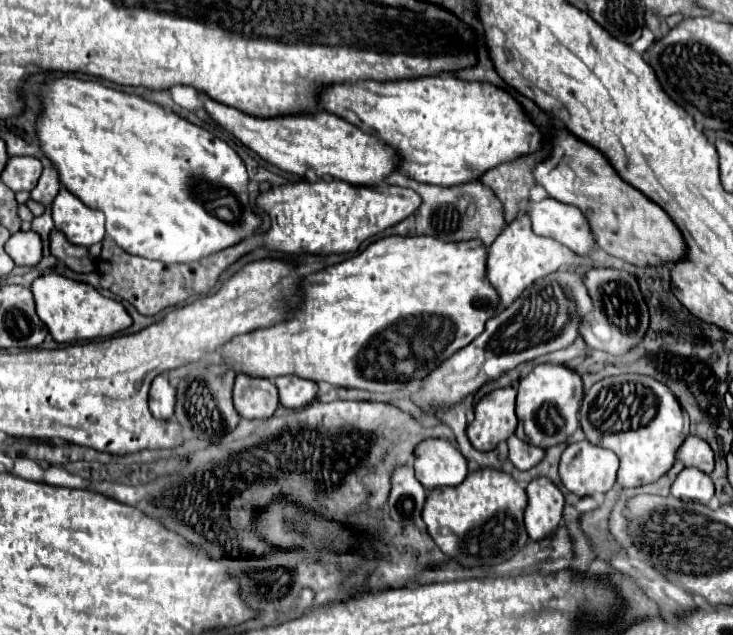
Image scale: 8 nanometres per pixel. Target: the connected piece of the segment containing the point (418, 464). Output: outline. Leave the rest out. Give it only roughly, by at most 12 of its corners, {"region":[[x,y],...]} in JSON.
{"region":[[446,439],[414,449],[416,479],[428,487],[458,485],[468,465]]}

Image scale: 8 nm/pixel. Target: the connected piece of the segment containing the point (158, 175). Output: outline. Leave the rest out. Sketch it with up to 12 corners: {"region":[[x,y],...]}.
{"region":[[44,81],[36,137],[130,255],[260,225],[244,161],[138,95]]}

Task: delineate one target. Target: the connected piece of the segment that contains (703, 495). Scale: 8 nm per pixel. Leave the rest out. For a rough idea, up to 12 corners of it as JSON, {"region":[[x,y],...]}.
{"region":[[686,467],[670,493],[682,501],[708,505],[714,483],[708,473]]}

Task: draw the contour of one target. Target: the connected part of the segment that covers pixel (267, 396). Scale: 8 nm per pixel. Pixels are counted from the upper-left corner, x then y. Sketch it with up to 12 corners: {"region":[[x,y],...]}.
{"region":[[236,375],[234,407],[268,419],[278,407],[270,379]]}

